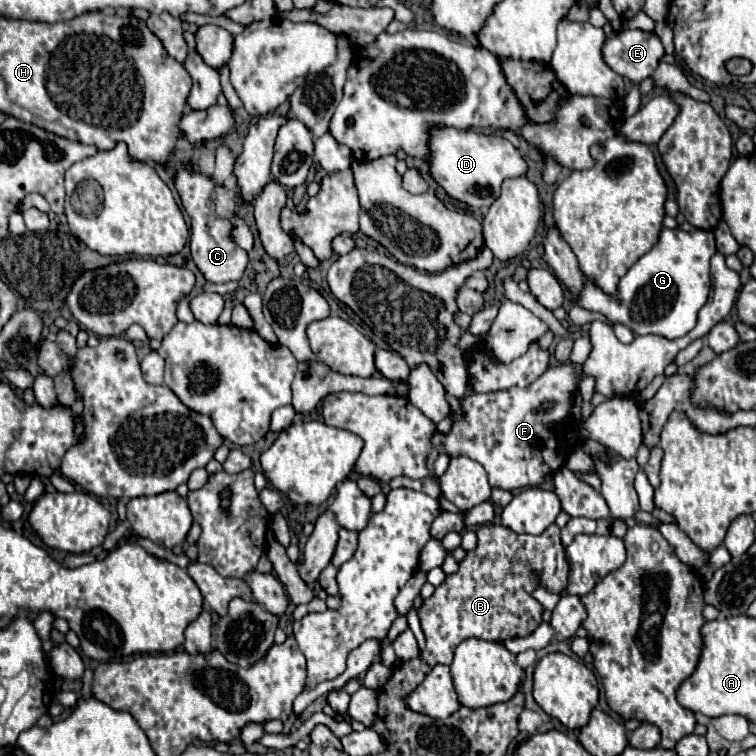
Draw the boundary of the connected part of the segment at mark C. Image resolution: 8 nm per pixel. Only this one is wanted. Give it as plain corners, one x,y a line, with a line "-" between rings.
185,166
177,172
175,188
191,218
191,256
199,272
211,284
239,280
247,266
247,252
241,250
229,236
233,230
229,216
237,212
237,194
229,192
225,186
217,186
211,178
205,178

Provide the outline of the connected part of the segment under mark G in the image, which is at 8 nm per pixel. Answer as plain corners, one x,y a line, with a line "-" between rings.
663,228
661,234
659,234
659,242
647,254
643,254
627,270
627,274
621,278
615,296
607,296
601,288
597,288
593,282
587,280
577,302
579,302
581,308
587,308
587,310
603,314
613,324
625,324
635,334
657,334
657,336
665,336
669,340
681,338
681,336
685,336
687,332
693,330
693,326
697,322
697,312
707,302
709,288
711,288
711,282
709,282
709,260
715,254
715,250
717,250
715,248
715,238
713,238
711,232
705,232
705,230
685,232
681,228
675,228
675,230

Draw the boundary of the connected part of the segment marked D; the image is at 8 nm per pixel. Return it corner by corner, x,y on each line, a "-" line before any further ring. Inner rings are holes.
435,128
431,142
431,174
443,190
459,202
471,208
489,208
499,196
503,180
523,176
527,172
527,162
519,150
505,138
497,134
477,134
473,130
455,128

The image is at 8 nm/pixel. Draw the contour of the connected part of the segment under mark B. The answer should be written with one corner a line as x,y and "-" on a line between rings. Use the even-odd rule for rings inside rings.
556,523
539,536
517,534
497,524
481,526
477,538
477,548
467,552
457,574
447,576
445,582
435,588
433,596
419,608
421,628
427,638
421,658
429,666
451,664
455,648
473,636
501,642
505,638
531,634
541,624
543,612
543,606
531,592
539,586
549,592
563,592
567,588
569,564
-
533,570
539,570
539,576
535,576

